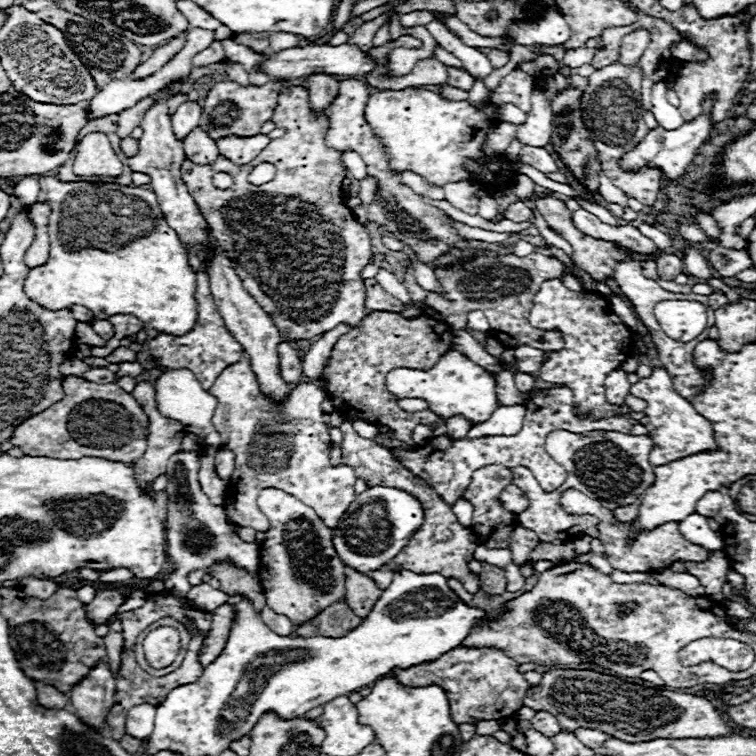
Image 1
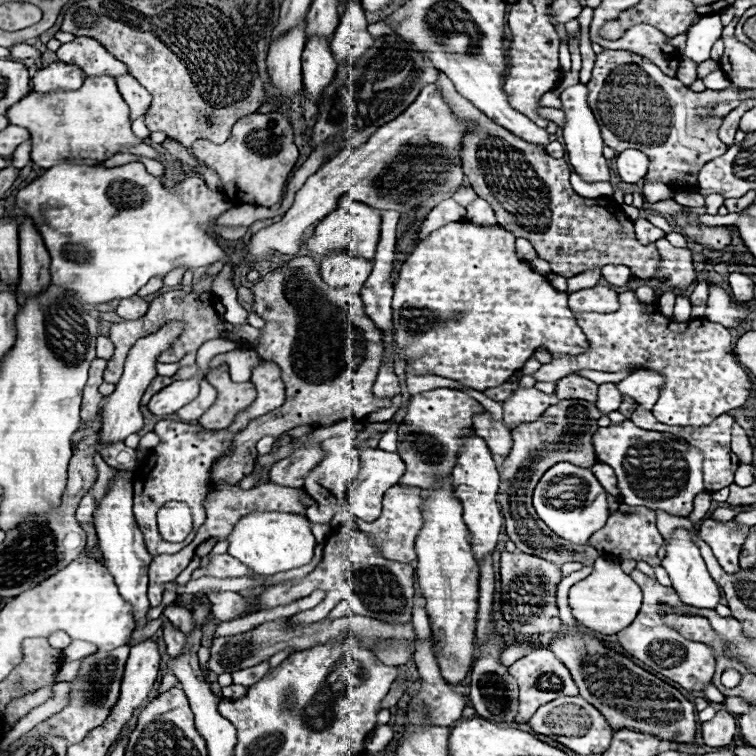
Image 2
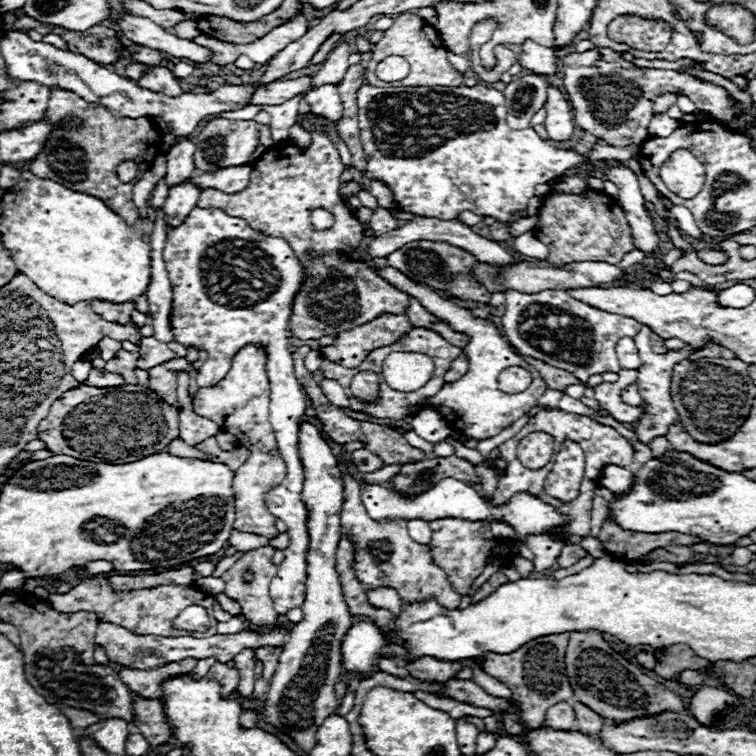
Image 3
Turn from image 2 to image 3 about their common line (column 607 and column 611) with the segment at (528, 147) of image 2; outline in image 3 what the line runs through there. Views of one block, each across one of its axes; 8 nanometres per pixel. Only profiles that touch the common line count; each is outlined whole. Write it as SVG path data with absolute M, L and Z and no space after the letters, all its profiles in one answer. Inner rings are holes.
M586 188L582 194L554 194L542 198L538 210L538 224L534 234L550 250L548 262L552 264L572 264L572 262L606 262L618 264L624 254L632 252L632 234L624 218L624 210L616 198Z

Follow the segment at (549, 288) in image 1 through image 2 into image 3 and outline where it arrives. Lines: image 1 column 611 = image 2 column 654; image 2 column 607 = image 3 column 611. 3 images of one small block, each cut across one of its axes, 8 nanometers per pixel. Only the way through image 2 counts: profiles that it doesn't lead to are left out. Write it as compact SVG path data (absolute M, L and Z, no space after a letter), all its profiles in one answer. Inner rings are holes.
M506 290L506 314L502 316L504 336L520 354L542 360L554 368L562 368L586 382L592 374L620 372L614 346L622 336L636 336L640 324L634 318L610 314L574 300L562 290L546 290L538 294L520 294Z

